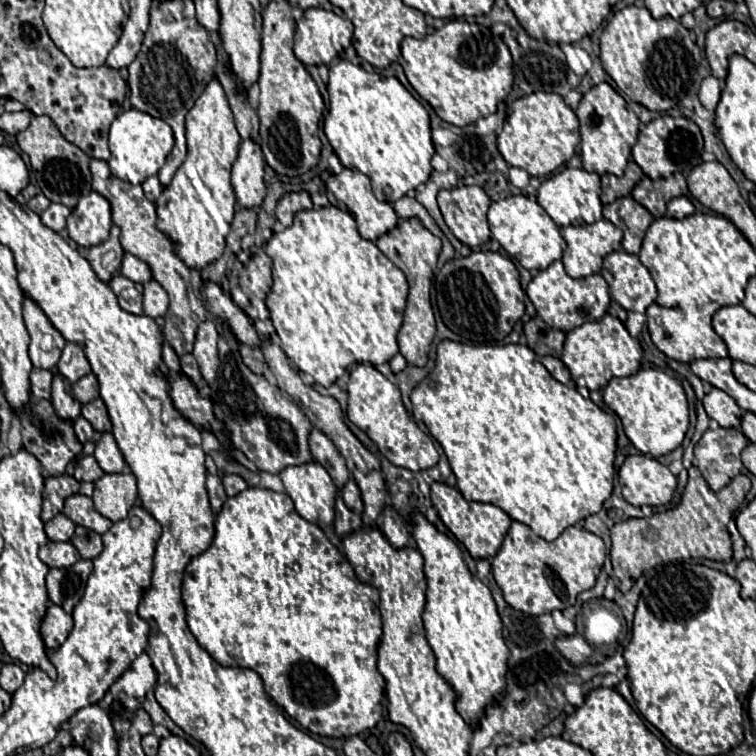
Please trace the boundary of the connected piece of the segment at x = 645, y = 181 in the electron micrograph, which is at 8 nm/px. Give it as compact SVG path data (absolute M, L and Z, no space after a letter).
M679 173L671 175L666 179L658 179L651 181L649 177L643 177L631 191L631 197L641 203L643 207L647 207L647 211L653 217L663 217L665 215L665 205L672 198L678 196L687 196L692 199L697 213L712 213L690 195L684 177Z

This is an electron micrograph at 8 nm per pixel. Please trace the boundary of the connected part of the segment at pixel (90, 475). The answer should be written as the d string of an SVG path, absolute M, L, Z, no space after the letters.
M85 455L85 457L77 463L75 477L77 477L79 481L97 481L101 475L103 475L103 471L101 471L101 467L97 465L97 461L95 461L91 455Z

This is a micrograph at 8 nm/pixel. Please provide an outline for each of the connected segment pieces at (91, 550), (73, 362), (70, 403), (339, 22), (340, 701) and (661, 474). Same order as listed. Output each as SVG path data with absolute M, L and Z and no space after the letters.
M75 527L71 543L77 547L77 551L83 559L95 559L103 551L101 535L87 527Z
M65 343L65 349L63 349L61 359L57 363L57 371L69 383L75 383L77 379L81 379L81 375L87 375L91 371L81 343Z
M53 373L51 403L53 403L55 411L57 411L57 415L61 415L61 419L75 421L79 417L79 413L81 413L81 403L73 397L69 383L59 373Z
M311 7L297 21L293 49L297 59L301 59L301 63L305 65L321 65L321 63L329 65L335 57L339 57L339 53L345 47L351 45L351 37L353 37L353 23L347 17L341 17L333 11L325 11L321 7Z
M247 487L245 491L237 493L235 497L227 497L221 511L215 519L215 537L207 551L193 557L189 565L185 567L183 577L183 603L187 611L187 625L197 643L221 665L227 667L247 667L261 675L265 683L265 691L271 695L271 699L285 709L285 713L295 719L299 725L309 729L317 735L327 737L339 737L347 739L351 735L359 735L363 731L369 731L377 725L377 721L383 715L381 699L385 689L385 679L377 671L377 645L381 639L381 615L379 615L379 593L367 583L361 583L355 577L355 571L351 563L345 559L345 555L327 539L327 535L311 521L297 515L293 501L287 493L275 493L271 489L261 487Z
M629 455L619 467L619 483L623 497L635 505L667 505L673 499L675 475L649 455Z

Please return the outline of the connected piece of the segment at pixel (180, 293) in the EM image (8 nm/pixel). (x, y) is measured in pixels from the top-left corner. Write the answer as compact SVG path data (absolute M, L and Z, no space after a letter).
M91 159L89 167L91 167L91 175L93 175L93 191L101 193L111 203L113 223L121 227L123 249L127 253L139 257L141 261L145 261L153 271L155 281L169 295L169 311L165 313L165 339L167 339L167 343L175 349L177 355L191 353L197 327L207 319L207 311L205 311L205 305L201 303L201 297L197 295L197 289L191 283L191 269L179 259L169 237L163 231L159 231L159 227L157 227L155 203L145 199L141 185L131 185L131 183L117 179L109 171L107 161Z

